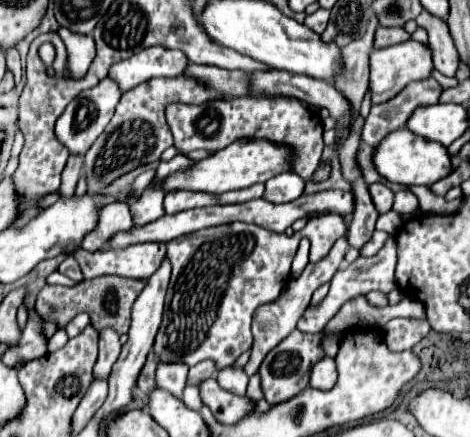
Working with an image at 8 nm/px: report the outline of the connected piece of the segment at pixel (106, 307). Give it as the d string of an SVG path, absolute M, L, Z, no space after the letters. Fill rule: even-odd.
M98 277L90 281L80 281L74 287L62 285L46 285L36 299L36 311L42 317L52 317L60 327L64 327L74 315L86 311L94 329L100 327L114 327L119 335L127 334L131 323L131 309L134 299L144 289L144 281L138 279L124 279L124 277Z

